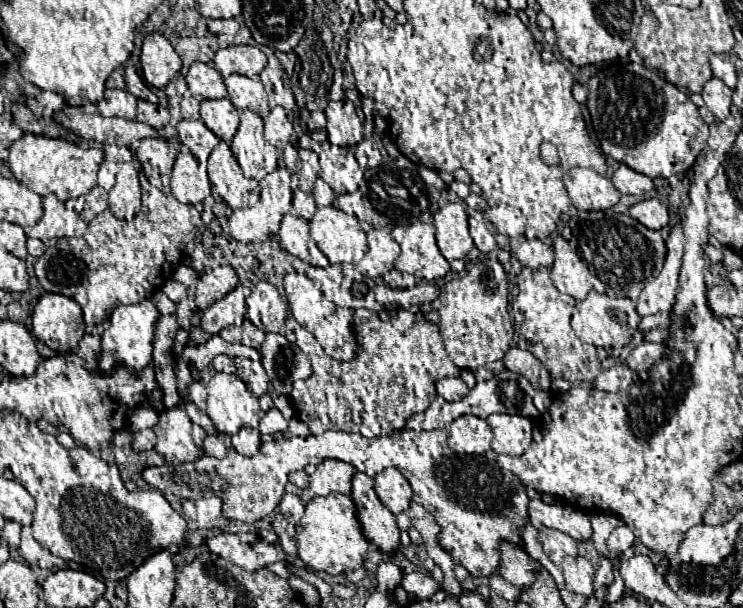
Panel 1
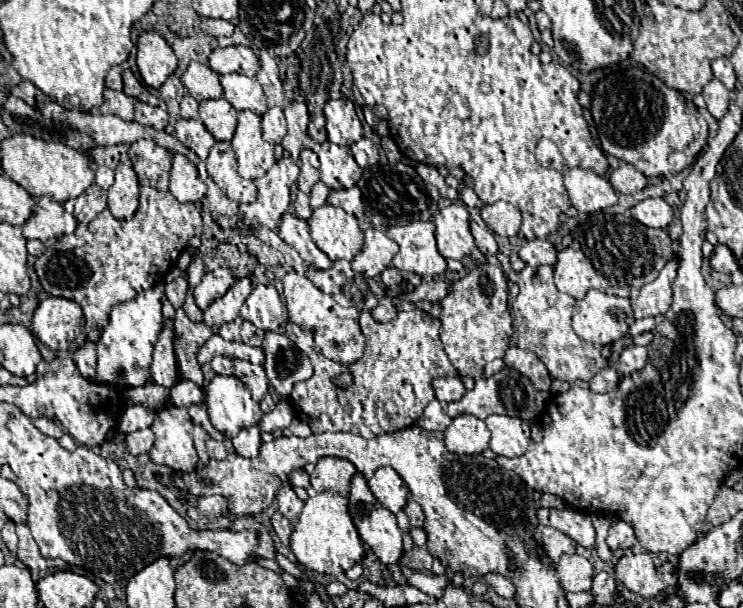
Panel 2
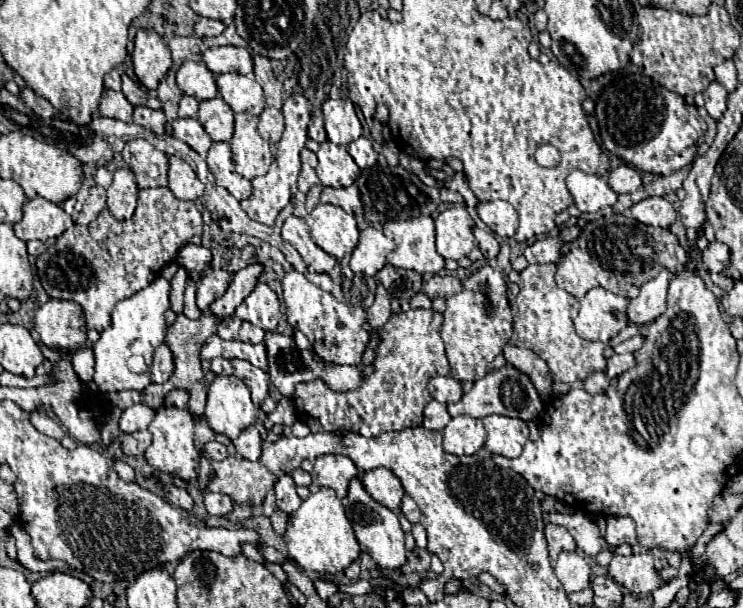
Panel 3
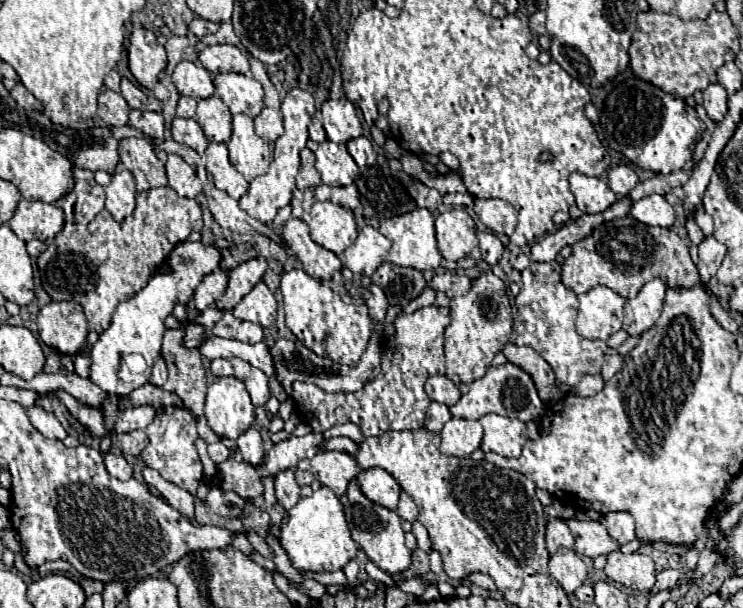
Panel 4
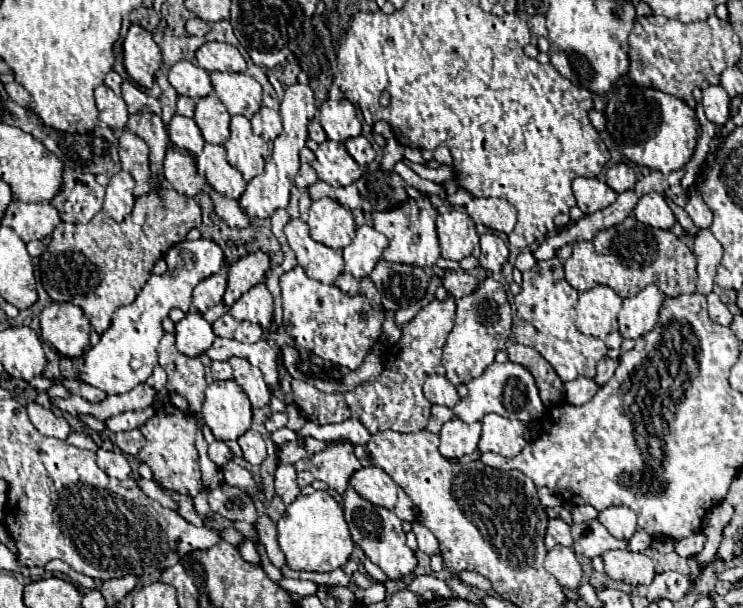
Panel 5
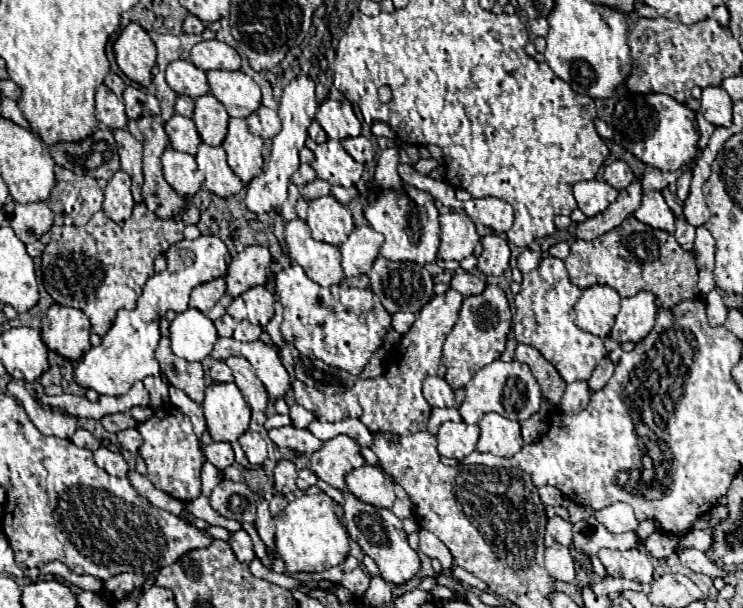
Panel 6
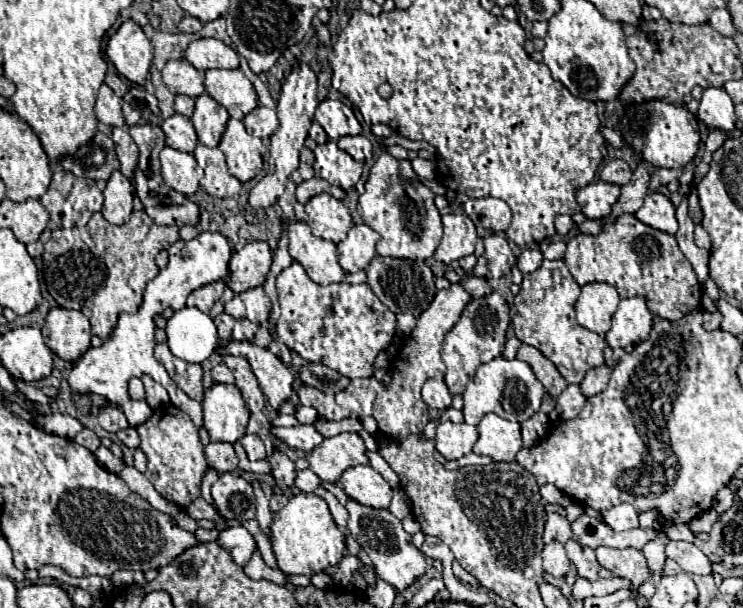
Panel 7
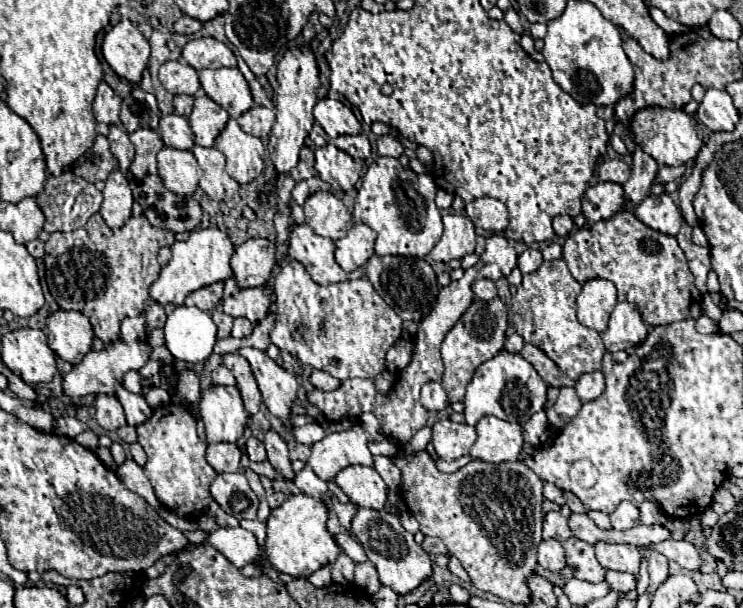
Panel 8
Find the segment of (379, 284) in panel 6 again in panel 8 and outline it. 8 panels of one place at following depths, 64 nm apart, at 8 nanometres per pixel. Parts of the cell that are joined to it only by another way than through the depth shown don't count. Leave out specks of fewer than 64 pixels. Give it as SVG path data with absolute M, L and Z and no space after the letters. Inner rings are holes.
M374 254L366 262L366 276L372 282L374 290L384 298L384 302L394 308L402 320L420 322L436 304L438 284L432 266L424 258L406 258L406 256L378 256Z

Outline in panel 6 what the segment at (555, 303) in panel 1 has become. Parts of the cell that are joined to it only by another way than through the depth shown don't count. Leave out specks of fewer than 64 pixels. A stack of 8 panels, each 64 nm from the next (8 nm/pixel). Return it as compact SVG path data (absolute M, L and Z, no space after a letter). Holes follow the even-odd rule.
M544 258L538 268L524 274L522 290L514 296L516 314L512 316L512 330L520 344L536 348L570 384L576 380L588 380L596 364L606 356L604 340L580 330L574 324L574 304L580 298L580 288L568 280L564 262L558 258Z

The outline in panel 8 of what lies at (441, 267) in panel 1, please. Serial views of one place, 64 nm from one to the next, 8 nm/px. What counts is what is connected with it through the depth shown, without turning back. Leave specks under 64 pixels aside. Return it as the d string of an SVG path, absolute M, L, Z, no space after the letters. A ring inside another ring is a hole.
M376 158L354 200L354 218L360 218L366 226L376 230L374 250L378 256L416 256L424 258L442 236L440 210L434 204L436 186L428 182L428 176L414 174L402 168L396 158Z

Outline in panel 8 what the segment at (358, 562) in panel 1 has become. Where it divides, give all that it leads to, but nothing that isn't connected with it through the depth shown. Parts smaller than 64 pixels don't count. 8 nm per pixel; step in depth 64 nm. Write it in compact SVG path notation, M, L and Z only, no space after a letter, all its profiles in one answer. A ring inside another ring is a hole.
M296 494L284 500L276 510L270 512L266 520L266 544L264 552L268 562L276 572L284 572L294 578L308 578L322 566L328 566L340 554L340 548L332 534L326 530L328 510L320 500L306 494Z

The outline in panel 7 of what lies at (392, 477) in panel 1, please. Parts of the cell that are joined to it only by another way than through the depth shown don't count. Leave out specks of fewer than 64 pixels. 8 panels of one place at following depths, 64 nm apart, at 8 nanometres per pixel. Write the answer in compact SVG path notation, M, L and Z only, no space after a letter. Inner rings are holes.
M352 466L340 476L344 492L370 508L388 508L392 500L392 488L372 466Z

